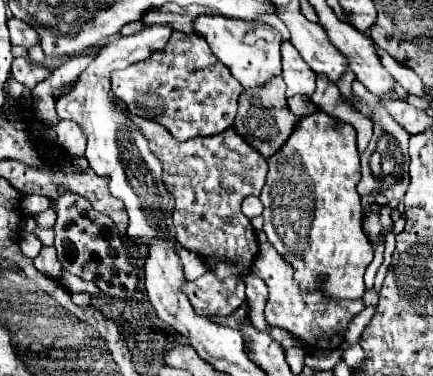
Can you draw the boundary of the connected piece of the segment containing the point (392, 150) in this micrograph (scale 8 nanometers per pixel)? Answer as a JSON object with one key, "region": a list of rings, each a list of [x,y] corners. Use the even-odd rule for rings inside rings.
{"region":[[[354,80],[352,82],[352,92],[374,108],[374,134],[370,138],[370,144],[366,146],[366,150],[360,156],[360,160],[362,160],[362,180],[358,184],[358,194],[360,196],[370,196],[372,192],[378,192],[388,202],[402,200],[404,194],[406,194],[406,188],[410,184],[410,174],[408,174],[408,160],[410,160],[408,158],[408,140],[410,140],[410,134],[396,120],[392,120],[388,110],[380,104],[380,98],[374,96],[364,84]],[[376,152],[380,154],[380,172],[378,174],[372,172],[372,168],[370,168],[370,156],[376,154]],[[386,184],[390,184],[390,186],[386,186]]]}

